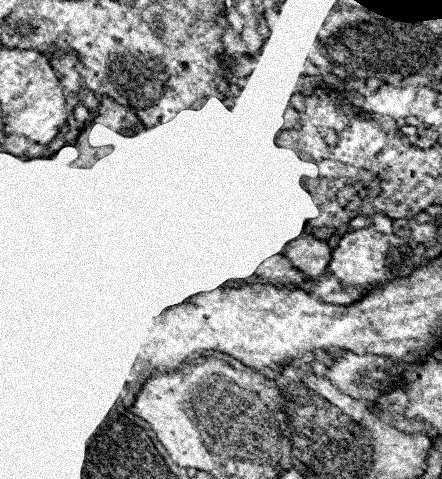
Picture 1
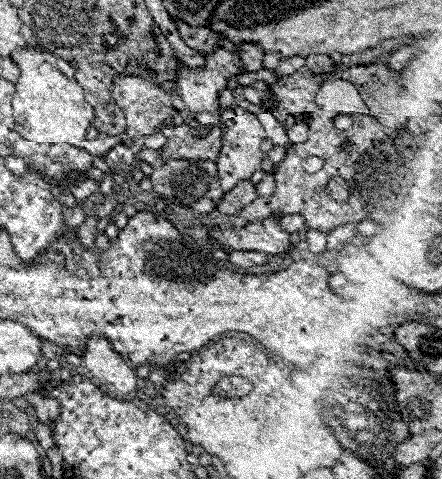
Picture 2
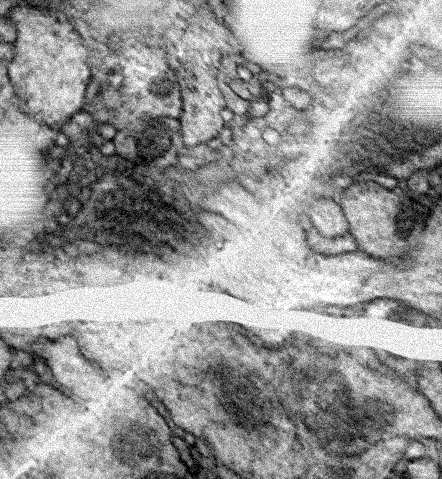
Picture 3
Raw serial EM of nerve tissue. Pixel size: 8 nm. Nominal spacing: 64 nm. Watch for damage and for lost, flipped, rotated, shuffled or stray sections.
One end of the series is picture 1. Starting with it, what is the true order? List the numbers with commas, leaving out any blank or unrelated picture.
1, 3, 2

